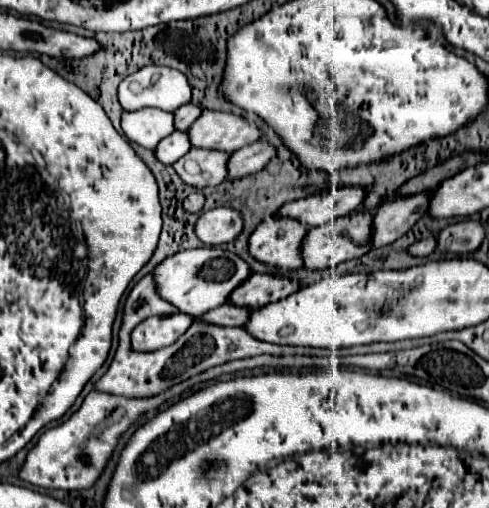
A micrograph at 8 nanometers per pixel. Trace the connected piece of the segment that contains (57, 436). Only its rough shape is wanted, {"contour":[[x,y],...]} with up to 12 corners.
{"contour":[[319,357],[227,361],[153,397],[93,389],[79,411],[45,431],[19,479],[87,489],[121,433],[145,411],[223,373],[317,367]]}

